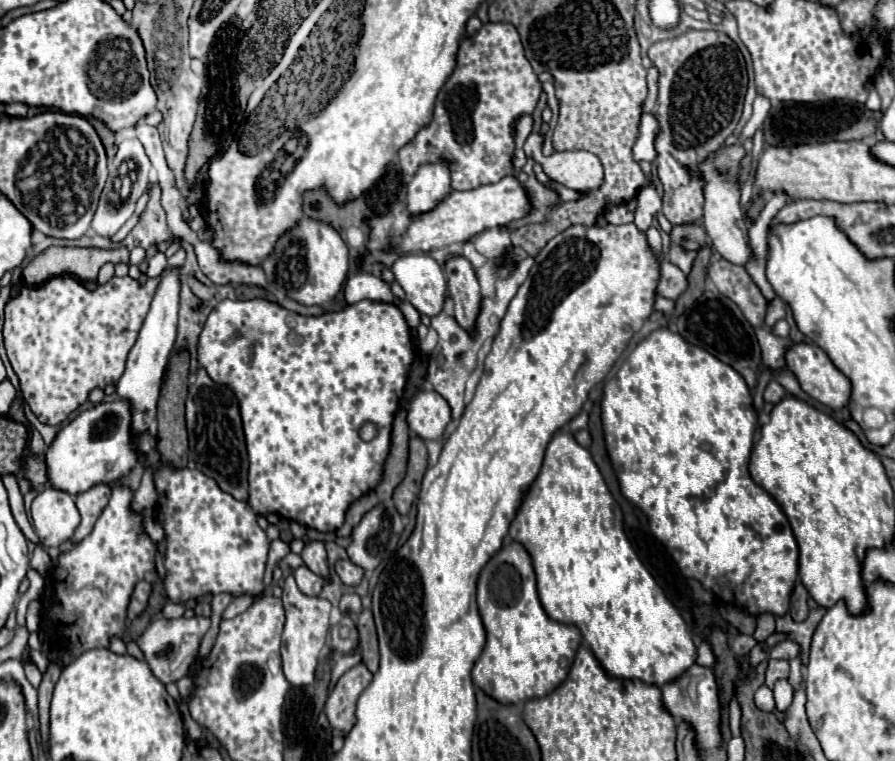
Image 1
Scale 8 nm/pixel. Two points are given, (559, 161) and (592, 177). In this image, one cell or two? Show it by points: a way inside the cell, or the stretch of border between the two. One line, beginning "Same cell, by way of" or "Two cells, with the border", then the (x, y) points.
Same cell, by way of (575, 172)

